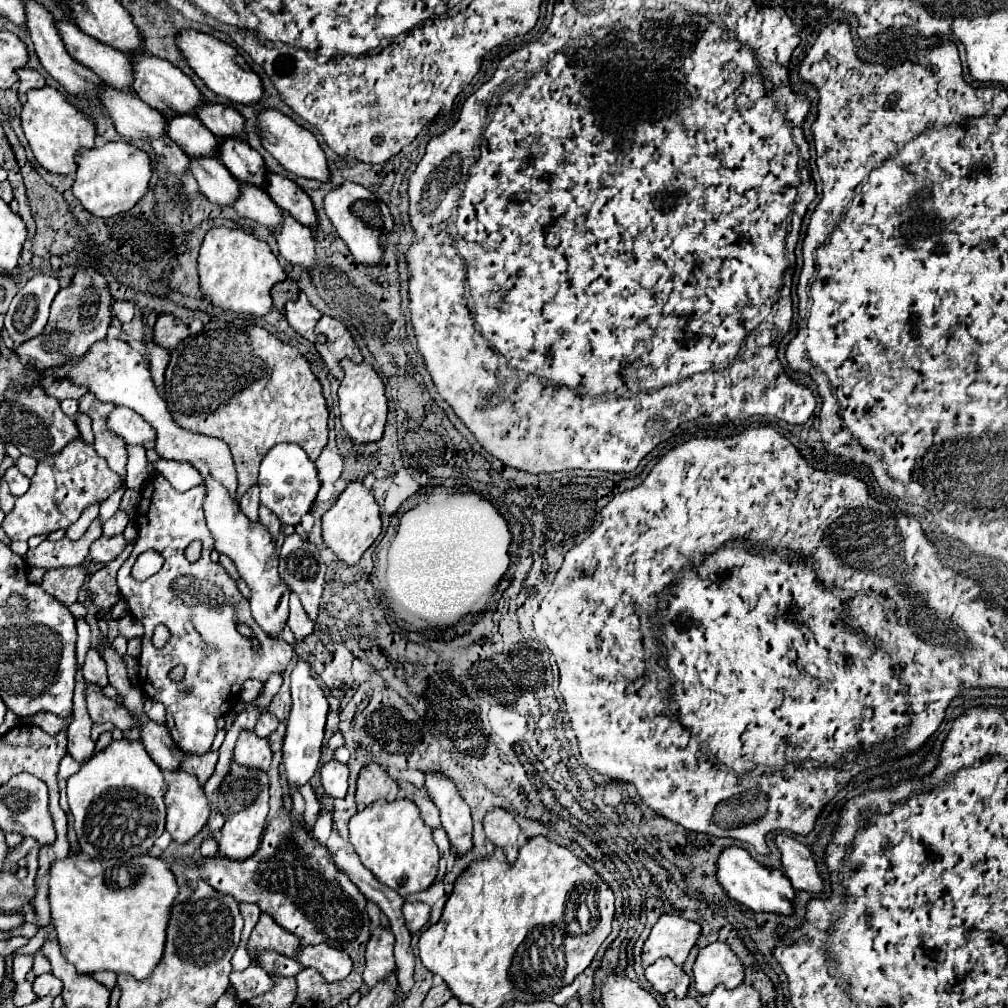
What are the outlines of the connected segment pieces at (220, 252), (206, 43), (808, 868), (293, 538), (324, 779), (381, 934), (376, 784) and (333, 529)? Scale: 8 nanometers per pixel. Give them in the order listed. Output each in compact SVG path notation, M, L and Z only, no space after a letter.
M225 226L207 232L199 250L197 268L199 268L201 292L213 308L255 314L255 316L263 316L271 310L269 290L273 288L275 282L287 278L285 270L277 262L277 256L269 250L265 242L257 240L253 234L241 228L231 230Z
M195 30L181 32L177 44L181 44L181 52L185 52L185 58L189 60L189 66L195 70L195 74L203 78L207 88L213 90L217 96L223 96L235 104L245 104L245 106L257 104L263 98L265 90L261 78L249 68L245 58L229 44Z
M777 834L775 844L781 852L783 872L791 880L793 888L807 892L821 892L823 880L817 874L817 866L811 856L811 850L805 844L785 834Z
M299 534L285 536L279 552L279 576L285 580L291 592L295 592L307 612L315 622L319 612L319 602L323 594L323 576L327 566L319 556L319 548L311 542L301 540Z
M329 760L321 766L321 784L325 788L325 794L331 798L343 798L347 794L347 778L347 766L337 760Z
M377 928L371 934L371 940L367 942L367 952L365 952L367 966L363 972L363 980L369 988L387 980L393 974L395 970L393 944L395 944L395 936L387 928Z
M367 764L359 778L357 778L357 794L355 800L361 806L367 806L375 800L387 800L393 802L399 794L399 786L393 778L387 776L387 772L379 764Z
M351 482L341 492L339 500L323 516L323 542L347 566L355 566L361 560L363 552L375 542L379 532L381 532L379 506L375 504L371 490L365 488L361 482Z

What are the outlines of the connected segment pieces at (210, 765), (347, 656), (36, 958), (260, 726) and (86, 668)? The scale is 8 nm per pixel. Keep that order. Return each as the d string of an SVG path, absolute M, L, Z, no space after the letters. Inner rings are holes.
M207 752L203 756L195 756L195 754L183 754L183 760L181 760L181 768L189 774L195 774L199 778L201 784L205 784L209 780L209 776L213 774L215 770L215 764L217 764L217 752Z
M335 644L335 652L333 652L333 662L325 666L325 670L321 672L321 680L325 682L327 688L341 688L341 690L349 690L353 684L351 678L351 660L353 654L343 646L343 644Z
M37 952L37 954L33 954L33 968L31 968L33 972L35 972L35 976L39 976L39 974L43 974L43 972L49 972L51 968L49 968L49 960L41 954L41 952Z
M263 712L263 714L259 716L259 720L257 720L255 734L257 734L259 738L269 738L269 734L271 734L271 732L275 732L277 724L279 724L279 720L277 720L273 714Z
M93 646L87 650L87 656L85 656L81 670L83 670L83 678L89 682L95 682L101 686L105 686L109 682L107 680L107 664Z

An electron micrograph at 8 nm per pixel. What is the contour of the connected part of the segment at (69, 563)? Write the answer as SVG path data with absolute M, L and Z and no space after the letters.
M95 520L89 530L83 534L83 538L79 540L69 540L69 538L61 538L57 542L49 542L43 540L35 550L29 550L25 554L25 562L29 566L37 566L37 568L75 568L75 566L83 566L85 558L89 554L89 546L93 544L93 540L97 540L97 536L101 536L101 524L99 520Z

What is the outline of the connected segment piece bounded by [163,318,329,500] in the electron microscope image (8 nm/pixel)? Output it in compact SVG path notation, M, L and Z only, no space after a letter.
M213 318L197 336L183 340L171 352L165 370L163 398L173 414L173 420L181 428L227 442L237 470L237 500L241 500L241 496L257 484L259 464L275 444L295 442L307 452L311 460L317 460L321 450L327 446L327 406L321 394L321 384L309 370L307 358L301 356L297 348L283 344L265 328L247 322Z

